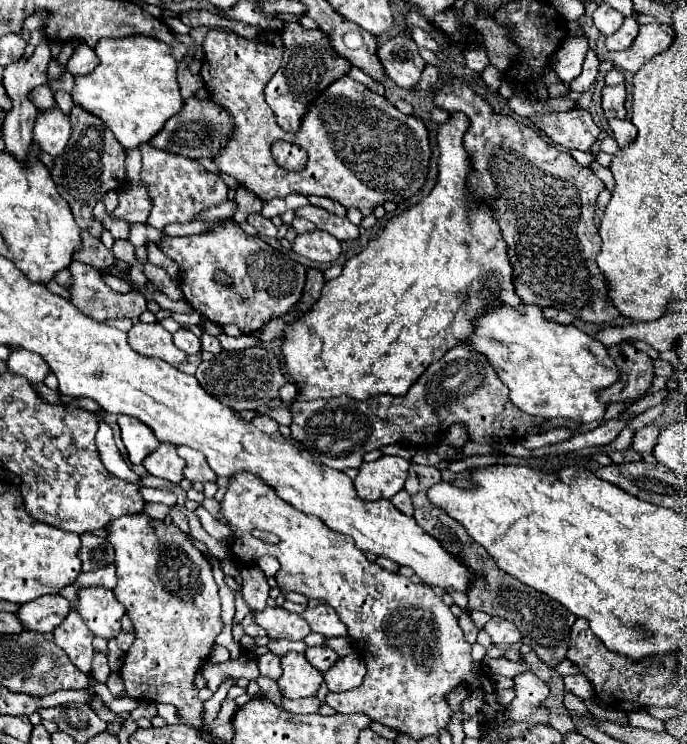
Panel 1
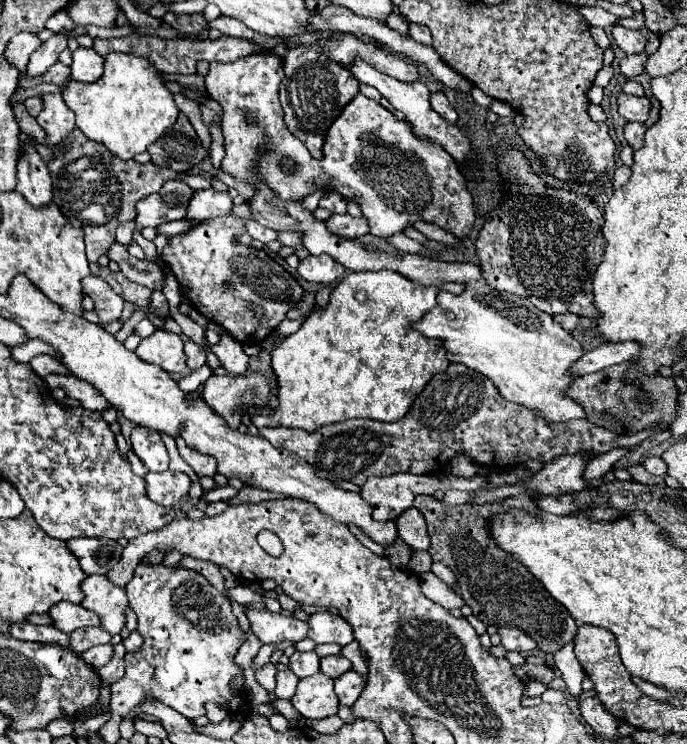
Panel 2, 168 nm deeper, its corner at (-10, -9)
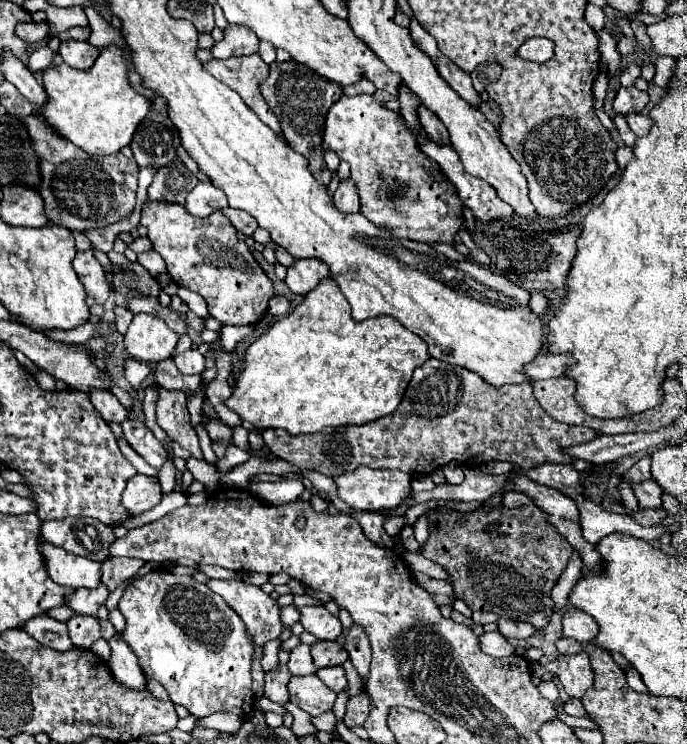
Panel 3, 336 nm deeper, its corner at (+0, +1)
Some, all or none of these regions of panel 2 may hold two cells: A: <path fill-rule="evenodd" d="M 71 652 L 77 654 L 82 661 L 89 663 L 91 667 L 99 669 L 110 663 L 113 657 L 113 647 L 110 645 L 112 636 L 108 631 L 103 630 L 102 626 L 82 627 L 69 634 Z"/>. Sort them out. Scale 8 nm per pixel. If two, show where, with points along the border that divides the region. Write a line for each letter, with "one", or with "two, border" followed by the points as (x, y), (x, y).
A: two, border (109, 644), (104, 643), (91, 646), (78, 655)

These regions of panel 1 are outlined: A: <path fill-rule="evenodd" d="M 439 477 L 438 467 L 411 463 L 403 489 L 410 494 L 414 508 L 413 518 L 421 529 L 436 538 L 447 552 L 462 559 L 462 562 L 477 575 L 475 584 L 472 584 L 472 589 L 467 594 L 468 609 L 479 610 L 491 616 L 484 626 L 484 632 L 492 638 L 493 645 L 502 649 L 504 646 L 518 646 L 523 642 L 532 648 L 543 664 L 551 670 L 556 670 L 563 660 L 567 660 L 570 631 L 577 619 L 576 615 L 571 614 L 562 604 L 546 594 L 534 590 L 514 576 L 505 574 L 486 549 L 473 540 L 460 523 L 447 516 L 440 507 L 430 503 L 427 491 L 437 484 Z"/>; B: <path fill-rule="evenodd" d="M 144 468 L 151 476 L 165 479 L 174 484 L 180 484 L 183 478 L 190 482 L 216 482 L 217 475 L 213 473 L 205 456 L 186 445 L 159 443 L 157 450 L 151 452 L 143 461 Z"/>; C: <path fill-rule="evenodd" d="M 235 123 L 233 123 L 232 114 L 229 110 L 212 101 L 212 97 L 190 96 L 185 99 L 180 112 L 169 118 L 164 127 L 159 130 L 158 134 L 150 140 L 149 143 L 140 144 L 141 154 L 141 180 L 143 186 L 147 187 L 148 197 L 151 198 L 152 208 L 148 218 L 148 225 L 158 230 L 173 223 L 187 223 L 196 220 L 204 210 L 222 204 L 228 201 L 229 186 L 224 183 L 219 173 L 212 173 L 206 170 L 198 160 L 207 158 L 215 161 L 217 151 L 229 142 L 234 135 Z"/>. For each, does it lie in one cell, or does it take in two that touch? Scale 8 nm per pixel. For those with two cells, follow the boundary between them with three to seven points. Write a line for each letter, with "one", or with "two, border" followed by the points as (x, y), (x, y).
A: two, border (491, 616), (500, 615), (511, 621), (521, 636), (521, 642)
B: two, border (177, 445), (176, 453), (184, 461), (182, 471), (184, 476)
C: two, border (148, 143), (154, 147), (166, 149), (169, 152), (178, 153), (197, 160)

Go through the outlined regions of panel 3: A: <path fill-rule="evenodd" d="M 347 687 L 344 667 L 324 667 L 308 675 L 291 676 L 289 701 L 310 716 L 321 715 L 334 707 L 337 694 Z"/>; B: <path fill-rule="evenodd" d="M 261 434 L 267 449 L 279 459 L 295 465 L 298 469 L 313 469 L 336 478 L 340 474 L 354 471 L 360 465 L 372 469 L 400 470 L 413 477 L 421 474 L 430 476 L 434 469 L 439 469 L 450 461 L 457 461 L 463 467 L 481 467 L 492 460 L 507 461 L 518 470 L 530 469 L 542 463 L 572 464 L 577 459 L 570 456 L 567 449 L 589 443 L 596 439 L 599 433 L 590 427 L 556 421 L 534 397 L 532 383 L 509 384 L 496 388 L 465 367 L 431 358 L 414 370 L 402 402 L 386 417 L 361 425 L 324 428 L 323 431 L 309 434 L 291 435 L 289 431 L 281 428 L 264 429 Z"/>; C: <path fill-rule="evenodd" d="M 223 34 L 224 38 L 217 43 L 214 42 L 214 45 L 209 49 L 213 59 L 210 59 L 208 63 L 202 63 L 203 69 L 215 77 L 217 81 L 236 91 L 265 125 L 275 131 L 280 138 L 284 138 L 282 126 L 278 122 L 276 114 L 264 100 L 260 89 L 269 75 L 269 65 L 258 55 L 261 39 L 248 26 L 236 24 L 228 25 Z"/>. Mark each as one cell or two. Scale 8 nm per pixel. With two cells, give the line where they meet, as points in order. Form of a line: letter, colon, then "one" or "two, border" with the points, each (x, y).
A: two, border (315, 672), (325, 683), (336, 694)
B: one
C: two, border (257, 53), (235, 55), (222, 59), (213, 58)

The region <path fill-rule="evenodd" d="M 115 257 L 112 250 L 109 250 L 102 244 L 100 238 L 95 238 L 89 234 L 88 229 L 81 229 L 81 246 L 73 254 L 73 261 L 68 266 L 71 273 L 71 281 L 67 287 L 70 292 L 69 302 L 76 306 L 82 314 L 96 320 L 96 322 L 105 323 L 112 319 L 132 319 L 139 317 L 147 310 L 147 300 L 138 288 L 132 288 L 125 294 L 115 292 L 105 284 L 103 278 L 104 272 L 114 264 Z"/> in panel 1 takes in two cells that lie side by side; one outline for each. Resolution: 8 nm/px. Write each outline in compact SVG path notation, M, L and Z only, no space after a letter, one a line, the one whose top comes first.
M81 229L81 246L73 254L73 261L89 264L92 269L107 271L114 264L115 257L112 250L102 244L100 238L89 234L88 229Z
M72 261L68 270L71 273L71 281L67 287L70 292L69 302L76 306L82 314L96 320L96 322L105 323L112 319L132 319L139 317L147 310L147 300L138 288L132 288L125 294L115 292L112 288L105 284L103 278L104 272L92 269L89 264Z

